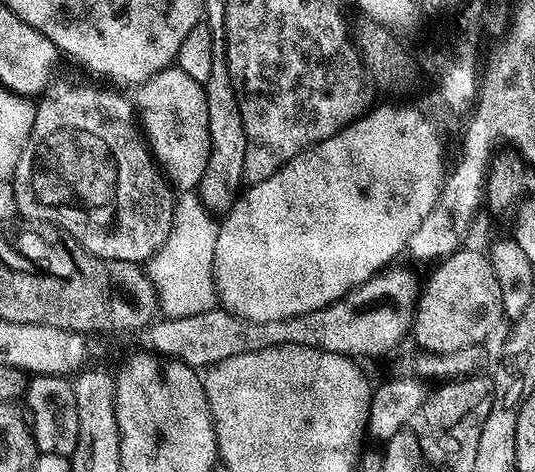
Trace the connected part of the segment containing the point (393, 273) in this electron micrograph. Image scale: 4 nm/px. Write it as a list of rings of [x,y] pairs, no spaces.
[[[388,266],[376,272],[337,303],[309,314],[297,314],[277,322],[249,322],[225,311],[222,306],[216,306],[205,314],[193,314],[189,318],[160,319],[154,325],[156,328],[151,340],[160,353],[196,370],[206,370],[212,364],[225,362],[225,358],[233,358],[237,354],[253,354],[257,350],[286,344],[309,346],[352,358],[383,356],[406,336],[408,339],[415,323],[415,306],[421,291],[420,281],[415,281],[409,269],[395,267],[399,266]]]

